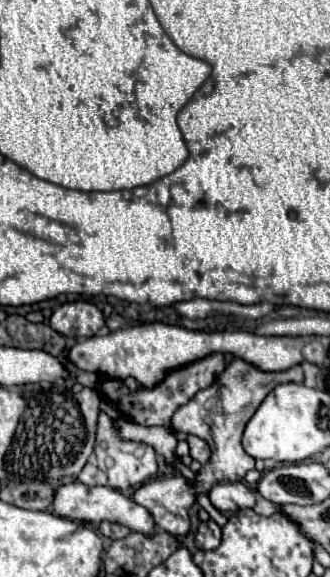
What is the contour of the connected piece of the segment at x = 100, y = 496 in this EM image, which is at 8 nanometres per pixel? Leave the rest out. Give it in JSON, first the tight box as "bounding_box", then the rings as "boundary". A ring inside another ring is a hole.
{"bounding_box":[52,482,156,536],"boundary":[[[70,482],[70,484],[62,484],[54,490],[54,502],[52,502],[52,510],[62,516],[62,518],[70,518],[70,520],[80,520],[80,522],[102,522],[102,520],[110,520],[122,526],[128,526],[132,532],[144,532],[148,536],[154,534],[156,526],[154,520],[150,516],[150,512],[138,504],[134,504],[130,498],[122,496],[120,492],[116,492],[110,486],[86,486],[82,482]]]}

